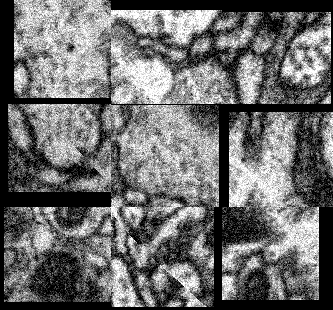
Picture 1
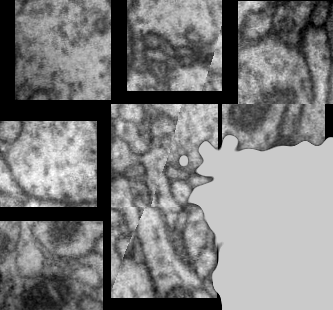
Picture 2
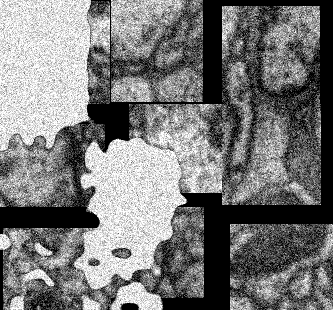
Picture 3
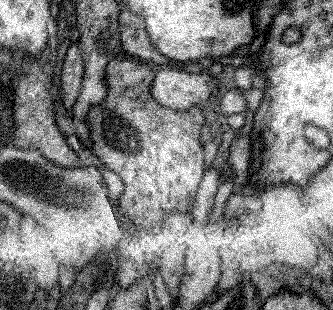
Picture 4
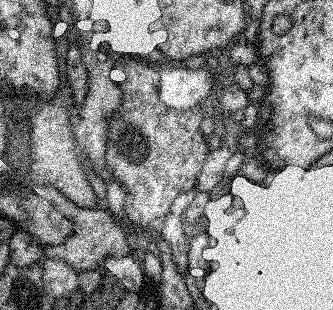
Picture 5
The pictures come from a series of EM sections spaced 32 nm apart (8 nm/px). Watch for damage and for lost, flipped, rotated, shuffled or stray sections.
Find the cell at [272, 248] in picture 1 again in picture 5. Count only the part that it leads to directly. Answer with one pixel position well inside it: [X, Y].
[23, 253]

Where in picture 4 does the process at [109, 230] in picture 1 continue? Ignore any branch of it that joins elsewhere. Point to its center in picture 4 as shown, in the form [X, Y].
[279, 205]

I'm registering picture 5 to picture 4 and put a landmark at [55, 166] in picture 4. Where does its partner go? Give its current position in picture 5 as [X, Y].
[72, 204]

